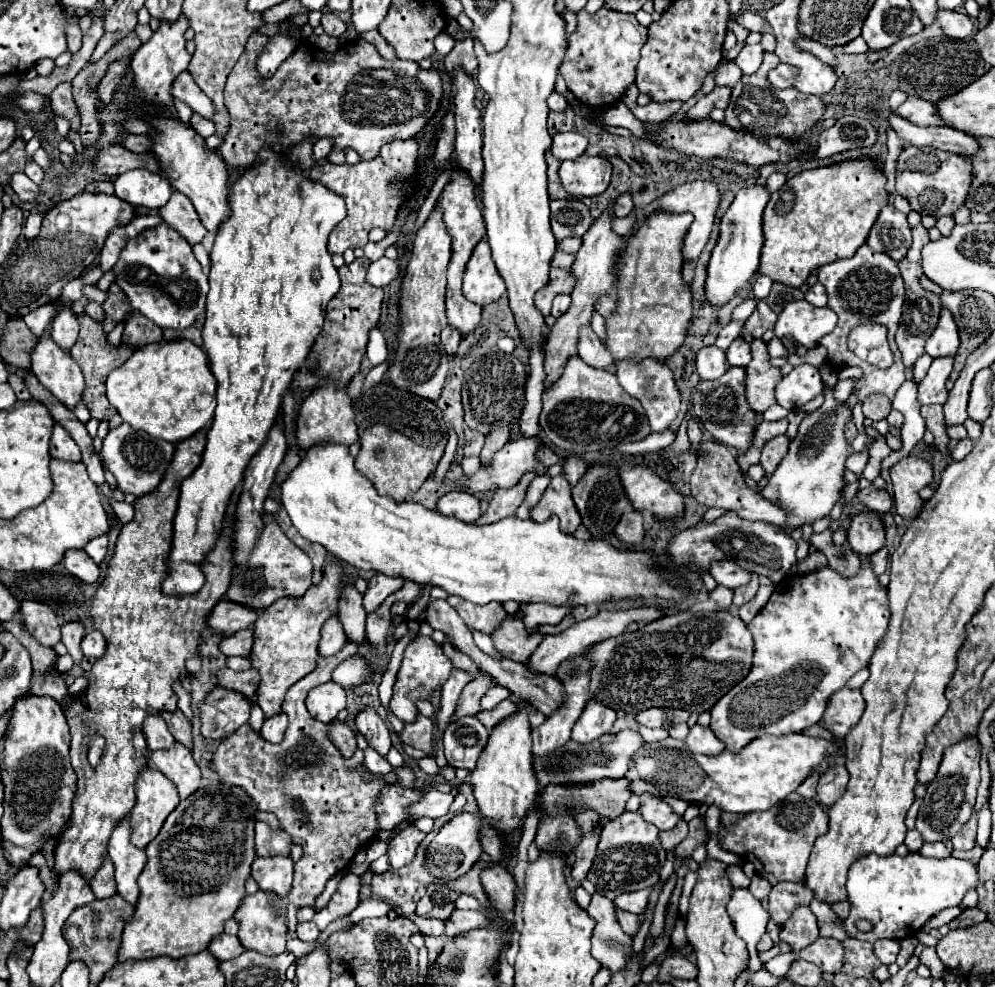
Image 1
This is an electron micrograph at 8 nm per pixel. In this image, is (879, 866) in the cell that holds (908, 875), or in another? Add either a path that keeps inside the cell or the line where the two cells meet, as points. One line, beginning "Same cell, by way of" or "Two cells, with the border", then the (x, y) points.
Same cell, by way of (893, 873)

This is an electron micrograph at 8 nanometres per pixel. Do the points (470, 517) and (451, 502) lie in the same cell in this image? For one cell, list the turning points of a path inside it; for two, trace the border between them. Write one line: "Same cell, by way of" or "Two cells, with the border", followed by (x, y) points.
Same cell, by way of (461, 510)

